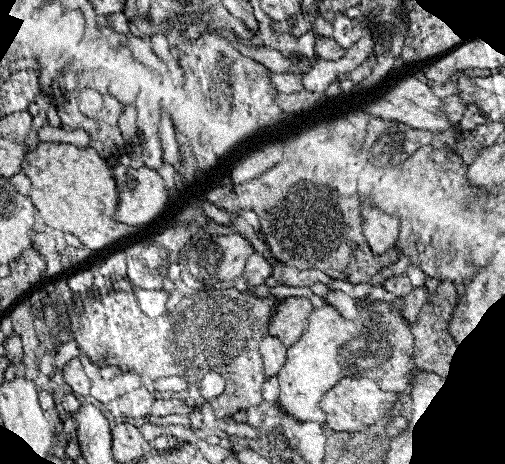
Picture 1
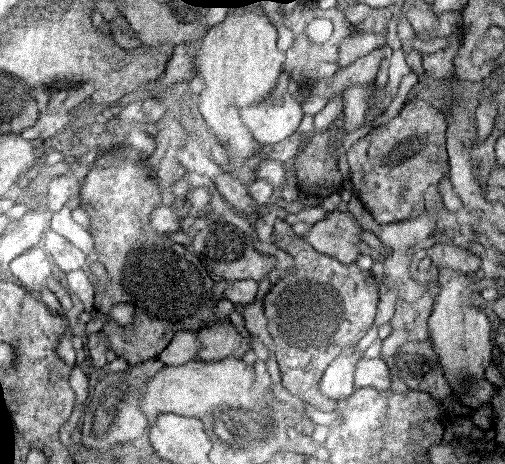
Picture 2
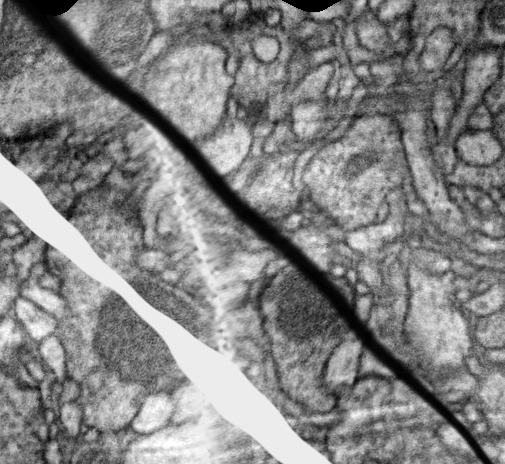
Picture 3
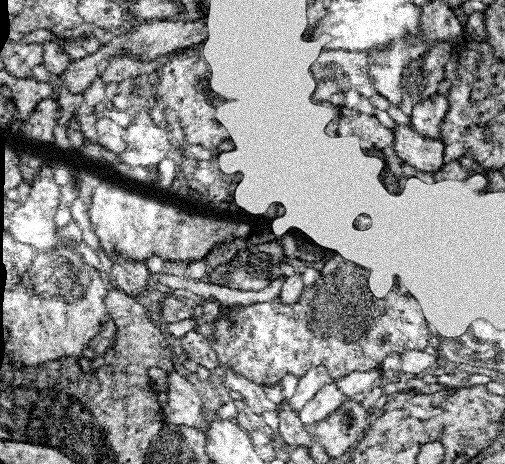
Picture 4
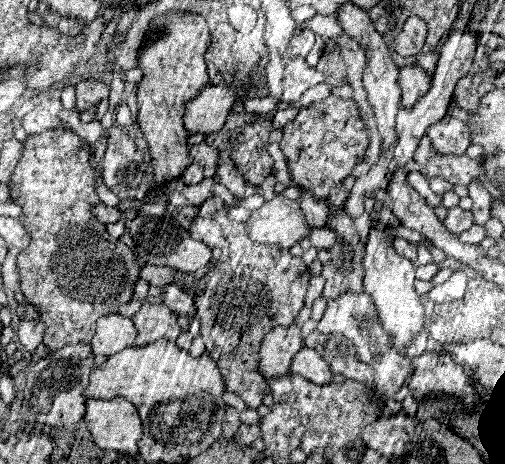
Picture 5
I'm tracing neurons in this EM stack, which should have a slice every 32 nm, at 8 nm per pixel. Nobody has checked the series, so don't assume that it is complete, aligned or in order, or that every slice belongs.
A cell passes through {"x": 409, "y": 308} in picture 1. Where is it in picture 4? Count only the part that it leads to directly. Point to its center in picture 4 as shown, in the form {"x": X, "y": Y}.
{"x": 497, "y": 183}

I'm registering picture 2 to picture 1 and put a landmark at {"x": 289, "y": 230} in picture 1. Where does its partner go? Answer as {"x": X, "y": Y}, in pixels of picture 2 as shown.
{"x": 294, "y": 300}

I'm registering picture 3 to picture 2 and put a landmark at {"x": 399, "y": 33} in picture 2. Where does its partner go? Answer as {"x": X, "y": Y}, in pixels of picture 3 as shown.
{"x": 345, "y": 45}

